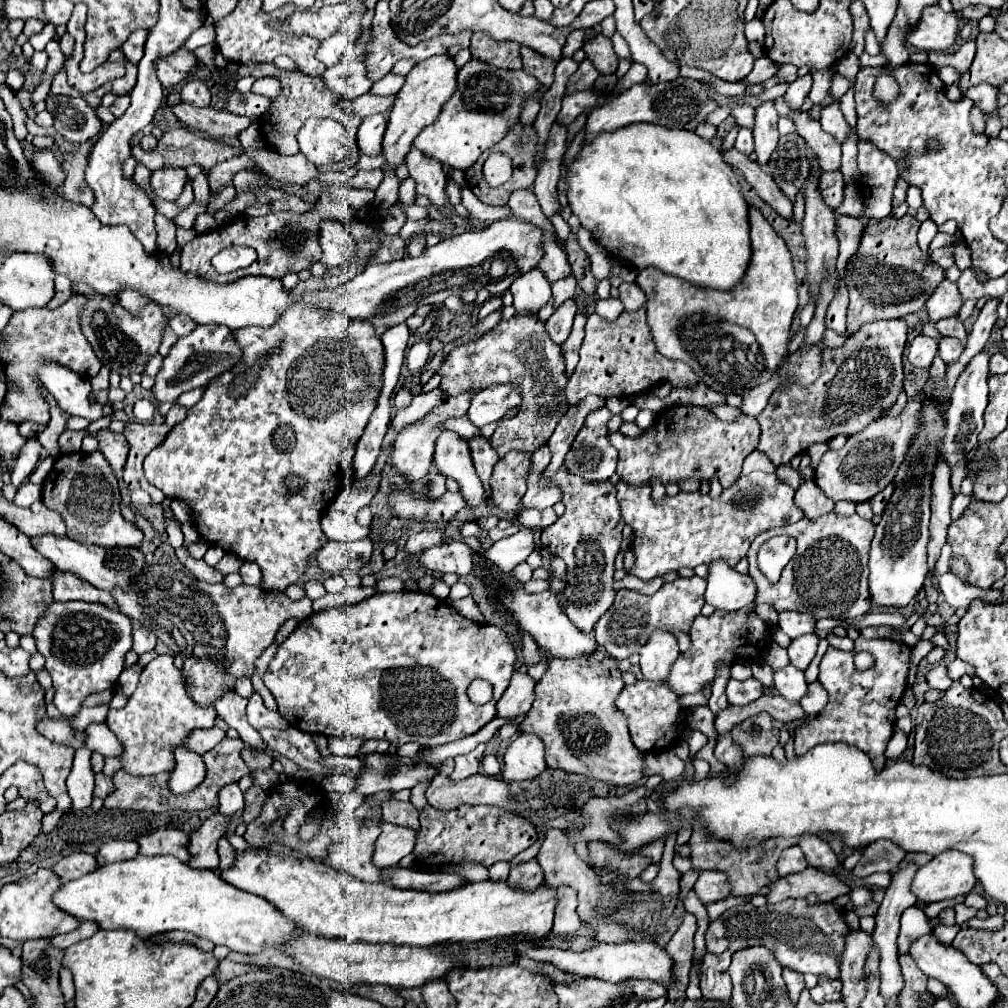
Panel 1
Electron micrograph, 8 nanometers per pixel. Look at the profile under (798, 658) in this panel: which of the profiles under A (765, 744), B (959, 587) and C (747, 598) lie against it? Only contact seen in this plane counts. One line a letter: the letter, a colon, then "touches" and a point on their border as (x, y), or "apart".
A: apart
B: apart
C: apart

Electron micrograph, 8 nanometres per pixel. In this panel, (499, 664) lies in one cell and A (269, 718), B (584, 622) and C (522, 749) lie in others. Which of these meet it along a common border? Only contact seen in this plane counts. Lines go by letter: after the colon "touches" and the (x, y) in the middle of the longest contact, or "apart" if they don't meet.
A: touches (283, 717)
B: apart
C: apart

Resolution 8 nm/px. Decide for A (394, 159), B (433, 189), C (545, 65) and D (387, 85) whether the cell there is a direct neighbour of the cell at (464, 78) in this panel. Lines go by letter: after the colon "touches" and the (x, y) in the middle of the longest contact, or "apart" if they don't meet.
A: touches (440, 110)
B: touches (430, 156)
C: touches (534, 77)
D: apart

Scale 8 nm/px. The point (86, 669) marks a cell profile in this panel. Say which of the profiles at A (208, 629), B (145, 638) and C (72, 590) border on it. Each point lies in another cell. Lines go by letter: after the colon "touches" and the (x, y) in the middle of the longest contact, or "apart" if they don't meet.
A: touches (125, 615)
B: touches (132, 637)
C: touches (85, 601)

